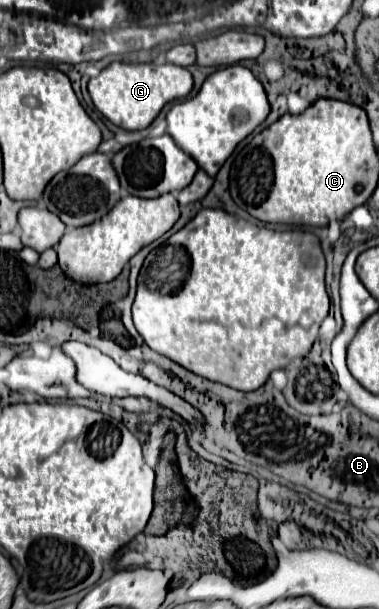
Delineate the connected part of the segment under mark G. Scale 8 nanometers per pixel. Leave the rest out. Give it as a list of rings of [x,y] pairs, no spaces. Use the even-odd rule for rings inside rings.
[[[111,63],[105,67],[97,77],[89,81],[89,95],[93,99],[93,105],[117,127],[127,131],[147,129],[153,119],[159,115],[159,111],[175,101],[183,99],[193,89],[193,77],[187,69],[171,63]]]

